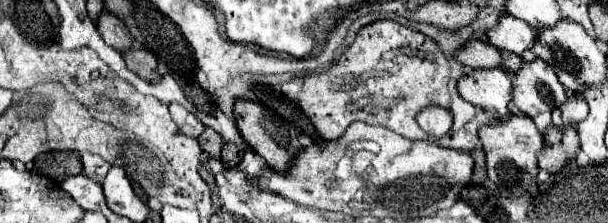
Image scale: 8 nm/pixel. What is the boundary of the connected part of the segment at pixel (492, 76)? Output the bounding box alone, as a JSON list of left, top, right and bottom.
[458,69,510,119]

